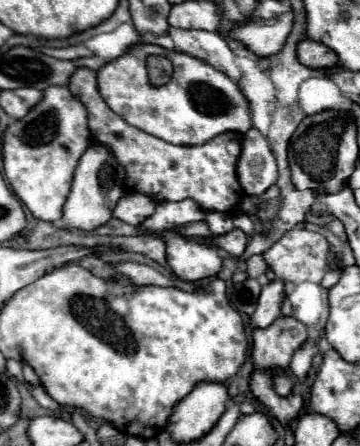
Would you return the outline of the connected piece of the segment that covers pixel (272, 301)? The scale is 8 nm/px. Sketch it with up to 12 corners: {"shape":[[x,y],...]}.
{"shape":[[282,281],[262,287],[252,327],[264,329],[280,317]]}

